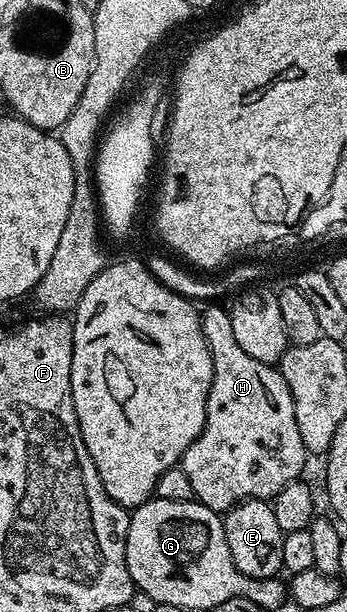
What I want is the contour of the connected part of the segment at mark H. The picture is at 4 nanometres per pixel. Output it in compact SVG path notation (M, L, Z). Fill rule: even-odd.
M216 301L209 302L205 306L208 308L200 311L202 333L210 349L214 377L206 401L206 425L190 449L186 449L182 466L186 477L190 477L195 502L206 505L211 511L223 513L244 499L275 499L279 491L286 489L286 485L297 482L303 476L300 474L304 471L306 452L298 434L298 421L294 421L294 401L286 381L273 364L254 361L250 353L242 350L242 345L238 345L234 337L231 310L218 304Z

